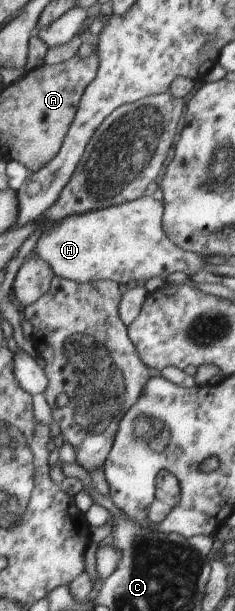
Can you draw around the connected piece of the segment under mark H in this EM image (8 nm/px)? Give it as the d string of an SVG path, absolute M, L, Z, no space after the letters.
M141 196L97 211L71 215L42 233L35 242L34 252L50 264L57 277L75 283L108 279L125 285L146 282L149 278L165 278L172 272L190 277L203 270L207 255L187 251L170 240L160 228L160 214L164 214L162 205L154 198Z

